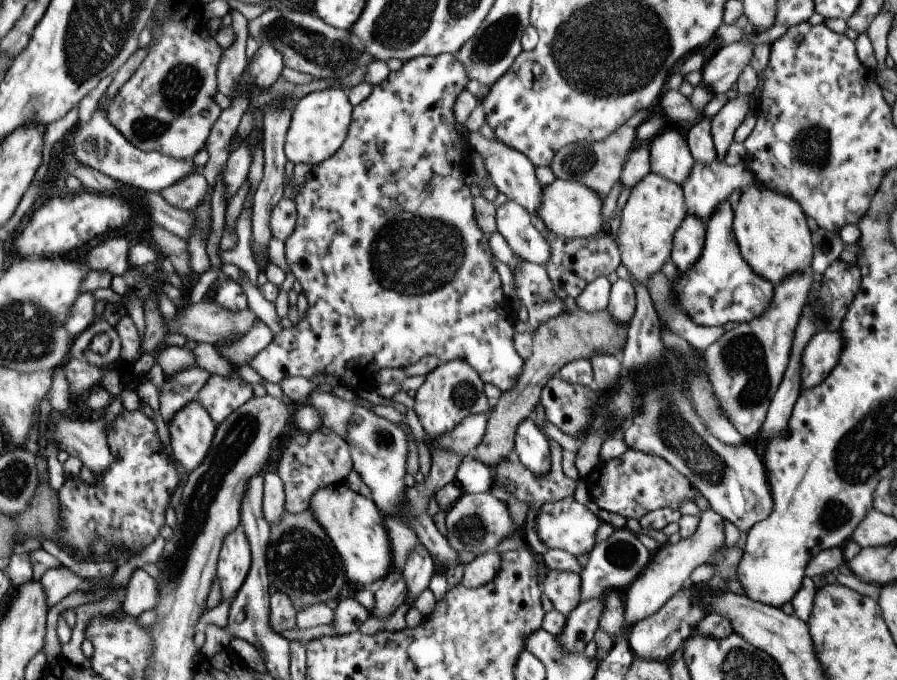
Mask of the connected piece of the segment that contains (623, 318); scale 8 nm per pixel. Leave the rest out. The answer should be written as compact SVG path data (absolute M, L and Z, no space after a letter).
M617 279L610 285L606 310L617 325L627 325L635 308L634 288L629 281Z

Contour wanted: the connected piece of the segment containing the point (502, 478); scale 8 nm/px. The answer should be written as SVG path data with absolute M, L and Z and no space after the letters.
M545 437L549 447L549 470L544 475L534 475L525 465L501 459L491 470L492 483L487 493L491 493L497 500L506 504L509 496L521 502L532 503L533 506L570 499L575 490L577 481L569 479L561 471L561 451L559 444L553 439Z

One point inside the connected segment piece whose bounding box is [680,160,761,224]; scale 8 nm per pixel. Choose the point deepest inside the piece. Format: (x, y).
(706, 185)

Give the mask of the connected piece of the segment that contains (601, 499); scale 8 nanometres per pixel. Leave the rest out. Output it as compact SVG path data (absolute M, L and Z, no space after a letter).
M625 449L621 456L597 464L582 481L586 485L589 500L603 509L606 515L619 514L625 520L639 520L648 512L662 508L678 510L683 501L694 502L700 496L691 481L679 474L666 460L635 449Z

